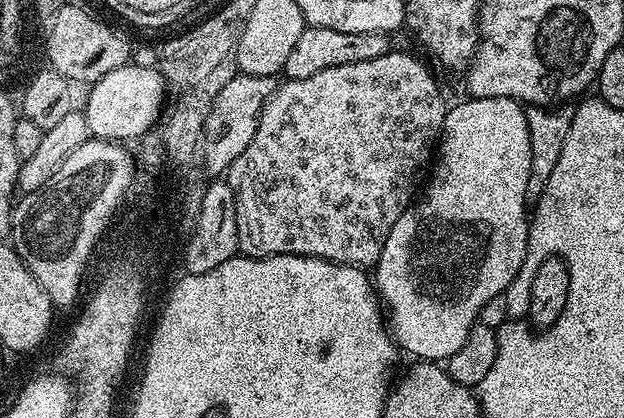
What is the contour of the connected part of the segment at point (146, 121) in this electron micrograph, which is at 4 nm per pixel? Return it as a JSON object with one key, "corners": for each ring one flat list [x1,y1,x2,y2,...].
{"corners":[[133,61,120,69,112,69,112,73,104,73,104,77,93,83,89,91,84,114,91,136,115,141,130,141,126,139,134,139,144,134,150,126,154,127,168,99,166,79,159,68,141,67]]}

